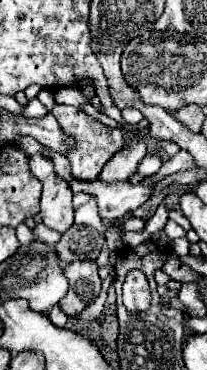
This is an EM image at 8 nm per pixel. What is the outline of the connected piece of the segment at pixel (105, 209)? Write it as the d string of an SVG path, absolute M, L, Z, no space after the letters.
M73 179L69 184L74 194L84 192L95 197L101 219L119 219L127 211L135 211L137 207L141 207L147 201L147 197L153 191L151 187L145 187L141 183L137 183L137 185L131 185L131 183L105 185L101 181Z

